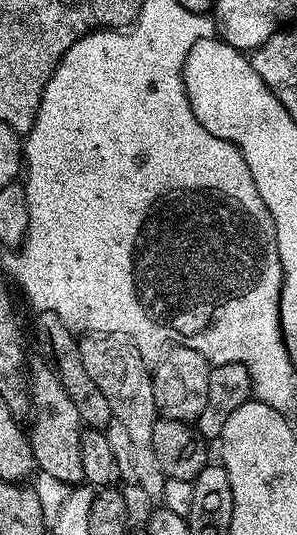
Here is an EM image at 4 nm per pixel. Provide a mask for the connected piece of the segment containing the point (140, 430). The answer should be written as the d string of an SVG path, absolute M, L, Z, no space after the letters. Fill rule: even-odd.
M98 333L81 338L84 371L100 387L100 395L108 399L113 420L123 425L128 431L128 439L132 443L132 480L154 499L161 498L167 476L164 467L160 467L160 459L156 455L156 447L152 447L152 427L159 421L160 414L156 407L154 379L147 362L138 354L138 348L131 345L125 337Z

